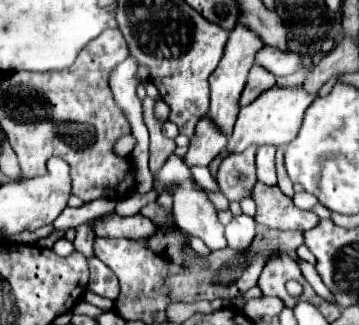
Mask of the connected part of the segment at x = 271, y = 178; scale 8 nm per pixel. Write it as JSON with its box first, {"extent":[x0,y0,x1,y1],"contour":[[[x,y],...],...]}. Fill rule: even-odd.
{"extent":[257,146,277,186],"contour":[[[261,146],[257,148],[257,178],[267,186],[277,184],[277,170],[275,170],[275,148]]]}

